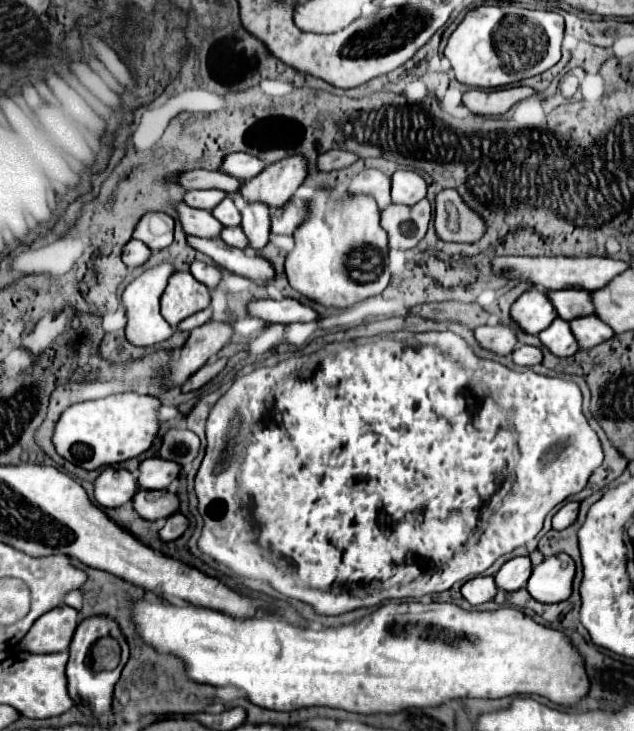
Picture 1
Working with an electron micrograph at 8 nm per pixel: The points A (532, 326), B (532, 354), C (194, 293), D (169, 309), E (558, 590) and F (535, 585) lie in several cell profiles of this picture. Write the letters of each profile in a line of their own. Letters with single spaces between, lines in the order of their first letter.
A
B
C D
E F

